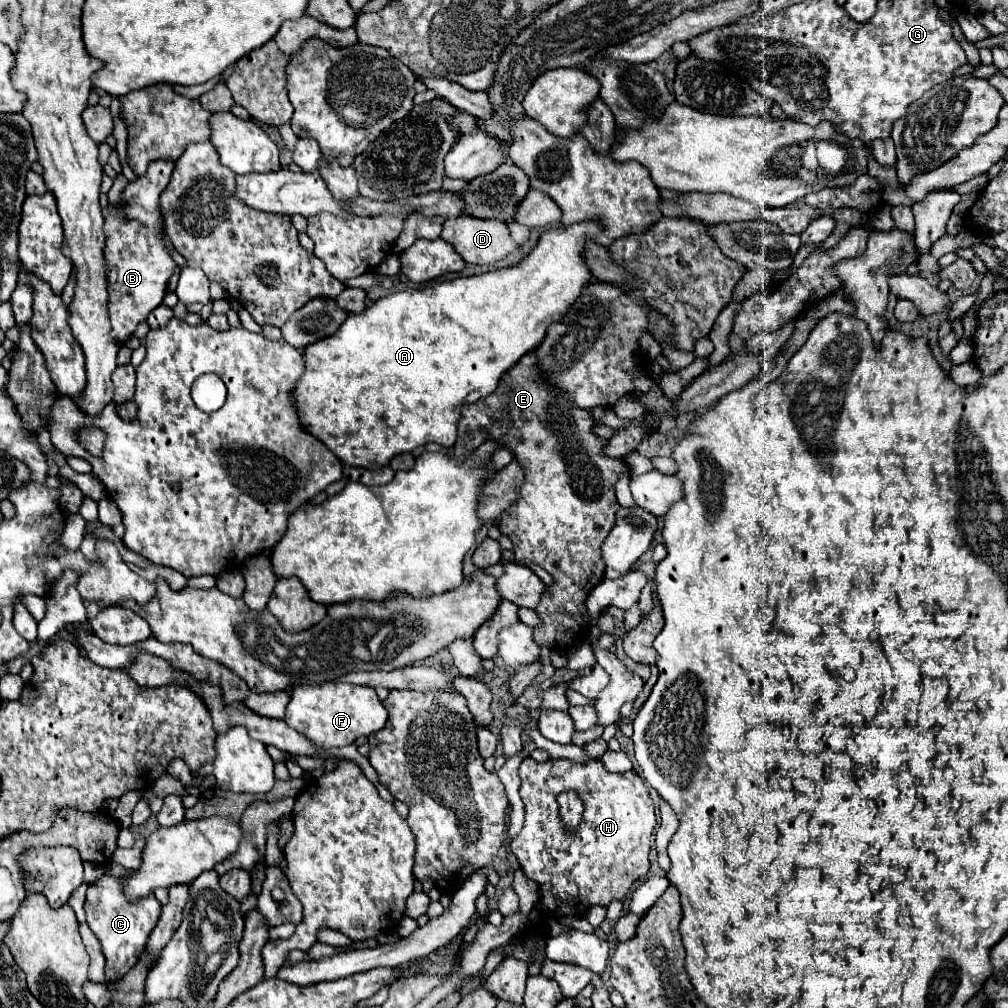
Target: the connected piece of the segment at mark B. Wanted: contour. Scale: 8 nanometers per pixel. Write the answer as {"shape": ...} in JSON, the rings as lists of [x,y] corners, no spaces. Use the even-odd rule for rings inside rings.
{"shape":[[[165,159],[153,161],[145,175],[131,181],[129,201],[107,205],[103,209],[103,231],[107,237],[103,257],[107,263],[107,313],[111,323],[109,335],[119,343],[125,343],[133,335],[137,323],[147,319],[147,315],[163,303],[167,283],[177,267],[163,243],[165,231],[159,207],[159,197],[169,185],[173,167],[175,163],[169,163]]]}

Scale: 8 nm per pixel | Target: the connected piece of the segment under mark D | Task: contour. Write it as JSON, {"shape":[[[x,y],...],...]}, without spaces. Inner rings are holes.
{"shape":[[[459,215],[443,223],[441,239],[455,245],[457,253],[473,265],[489,265],[513,253],[517,243],[509,237],[507,225],[495,219],[475,219]]]}

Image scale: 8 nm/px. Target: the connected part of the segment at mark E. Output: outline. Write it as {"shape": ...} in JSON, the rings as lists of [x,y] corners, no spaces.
{"shape":[[[533,351],[521,357],[521,361],[515,367],[511,367],[507,375],[503,375],[493,395],[463,407],[461,421],[457,427],[463,443],[463,449],[459,449],[457,437],[455,443],[457,457],[461,457],[463,451],[477,449],[487,439],[497,439],[499,443],[503,443],[503,447],[515,453],[515,459],[521,459],[521,463],[525,463],[525,483],[521,487],[521,495],[507,511],[503,511],[499,529],[513,541],[515,563],[539,565],[553,577],[553,583],[547,585],[539,605],[535,607],[541,625],[533,627],[533,639],[539,647],[549,647],[561,655],[567,655],[583,641],[589,641],[591,625],[587,621],[585,599],[591,587],[595,587],[605,575],[605,563],[601,559],[601,543],[615,527],[615,513],[621,505],[615,497],[613,485],[617,481],[617,473],[627,469],[627,465],[623,459],[605,457],[603,453],[605,441],[591,431],[593,419],[589,411],[571,407],[571,401],[565,393],[555,391],[541,379],[541,369]]]}

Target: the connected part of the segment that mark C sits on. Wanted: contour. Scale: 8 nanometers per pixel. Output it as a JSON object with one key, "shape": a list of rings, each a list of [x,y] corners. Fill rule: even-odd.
{"shape":[[[103,875],[87,889],[87,923],[101,943],[101,951],[105,955],[105,979],[109,983],[119,981],[137,963],[137,955],[141,955],[141,951],[145,949],[145,943],[157,923],[157,915],[161,913],[161,903],[155,899],[153,893],[135,901],[127,899],[125,883],[129,879],[129,875]]]}

